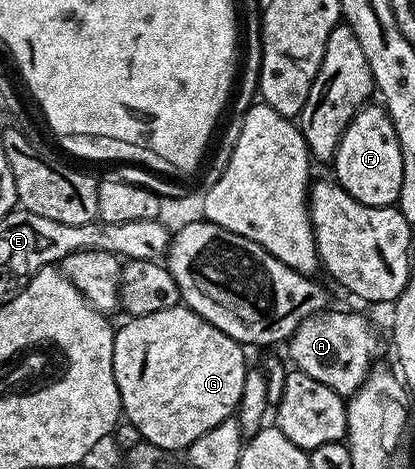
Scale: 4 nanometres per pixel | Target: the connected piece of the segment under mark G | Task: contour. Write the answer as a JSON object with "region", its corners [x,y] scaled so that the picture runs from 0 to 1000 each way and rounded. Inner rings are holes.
{"region":[[[424,652],[417,657],[390,657],[378,670],[359,670],[357,674],[328,674],[304,684],[308,691],[292,697],[277,710],[277,736],[272,738],[272,797],[282,814],[282,832],[287,846],[296,859],[294,885],[301,889],[304,902],[318,904],[337,932],[352,945],[369,951],[388,951],[398,959],[429,966],[434,959],[448,959],[458,947],[475,942],[475,934],[484,934],[484,925],[504,925],[504,917],[513,917],[513,908],[533,908],[533,900],[559,893],[569,885],[569,872],[581,857],[583,825],[590,819],[590,806],[600,783],[600,770],[590,753],[588,736],[573,733],[561,721],[552,721],[552,712],[542,712],[533,704],[523,704],[523,695],[513,695],[504,687],[494,687],[494,678],[484,678],[465,661],[455,661],[448,652]]]}

